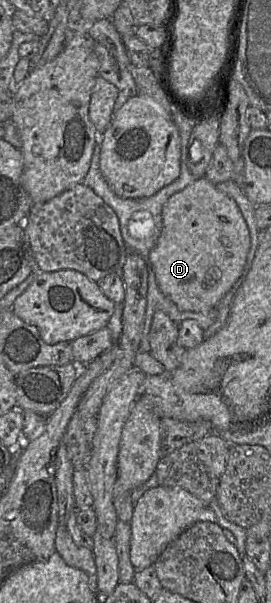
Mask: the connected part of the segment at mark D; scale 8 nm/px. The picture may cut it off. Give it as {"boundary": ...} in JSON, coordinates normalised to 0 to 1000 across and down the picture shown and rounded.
{"boundary":[[[749,294],[601,340],[594,386],[542,434],[598,488],[668,517],[768,519],[889,459],[919,413],[919,380],[875,337]]]}

